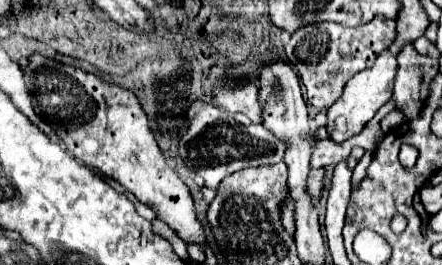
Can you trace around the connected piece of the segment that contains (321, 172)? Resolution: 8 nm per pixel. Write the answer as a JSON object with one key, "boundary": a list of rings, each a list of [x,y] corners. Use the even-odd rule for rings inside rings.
{"boundary":[[[317,168],[317,170],[311,170],[309,172],[309,180],[307,180],[307,192],[309,196],[313,198],[313,204],[319,202],[319,196],[325,188],[325,168]]]}

